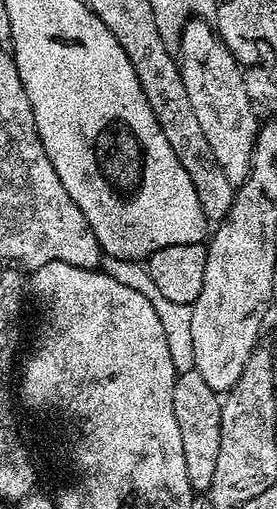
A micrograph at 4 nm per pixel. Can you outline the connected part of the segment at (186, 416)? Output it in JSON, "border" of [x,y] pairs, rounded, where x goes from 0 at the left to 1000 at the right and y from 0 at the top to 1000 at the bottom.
{"border":[[[704,725],[646,731],[628,749],[621,796],[643,827],[643,853],[657,862],[657,898],[671,898],[671,937],[697,967],[744,969],[758,945],[773,945],[773,914],[787,906],[787,859],[794,857],[798,778]]]}

